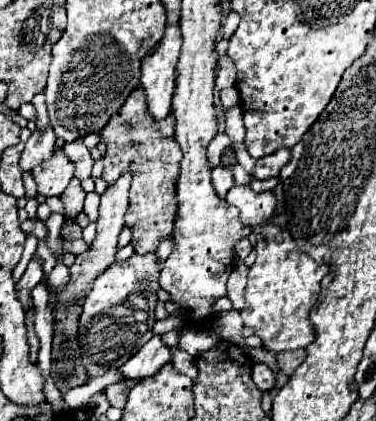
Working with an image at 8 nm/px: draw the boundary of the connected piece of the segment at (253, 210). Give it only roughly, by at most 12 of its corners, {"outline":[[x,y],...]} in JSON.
{"outline":[[232,186],[226,202],[256,228],[276,210],[274,192]]}

